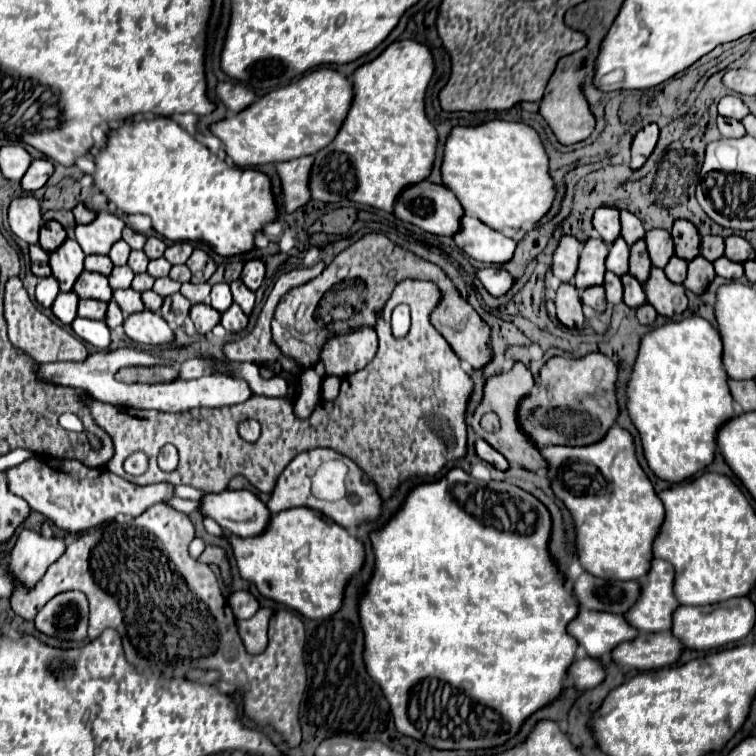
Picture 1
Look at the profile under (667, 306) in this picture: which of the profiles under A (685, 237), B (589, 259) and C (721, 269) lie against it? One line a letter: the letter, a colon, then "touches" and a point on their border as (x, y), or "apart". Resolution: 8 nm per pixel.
A: apart
B: apart
C: apart

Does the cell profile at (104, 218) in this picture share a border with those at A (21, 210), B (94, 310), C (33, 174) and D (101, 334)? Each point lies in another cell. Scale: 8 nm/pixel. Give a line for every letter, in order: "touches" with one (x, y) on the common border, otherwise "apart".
A: apart
B: apart
C: apart
D: apart

